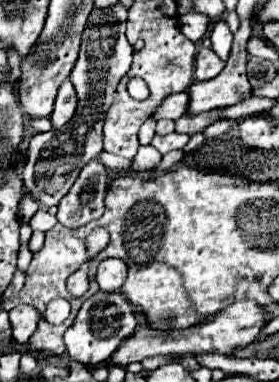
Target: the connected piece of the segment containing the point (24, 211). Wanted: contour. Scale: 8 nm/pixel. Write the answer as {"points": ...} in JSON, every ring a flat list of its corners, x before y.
{"points":[[30,195,22,197,22,201,20,201,20,221,22,221,22,223,28,223,30,217,32,217,36,211,38,211,38,201,32,199]]}

